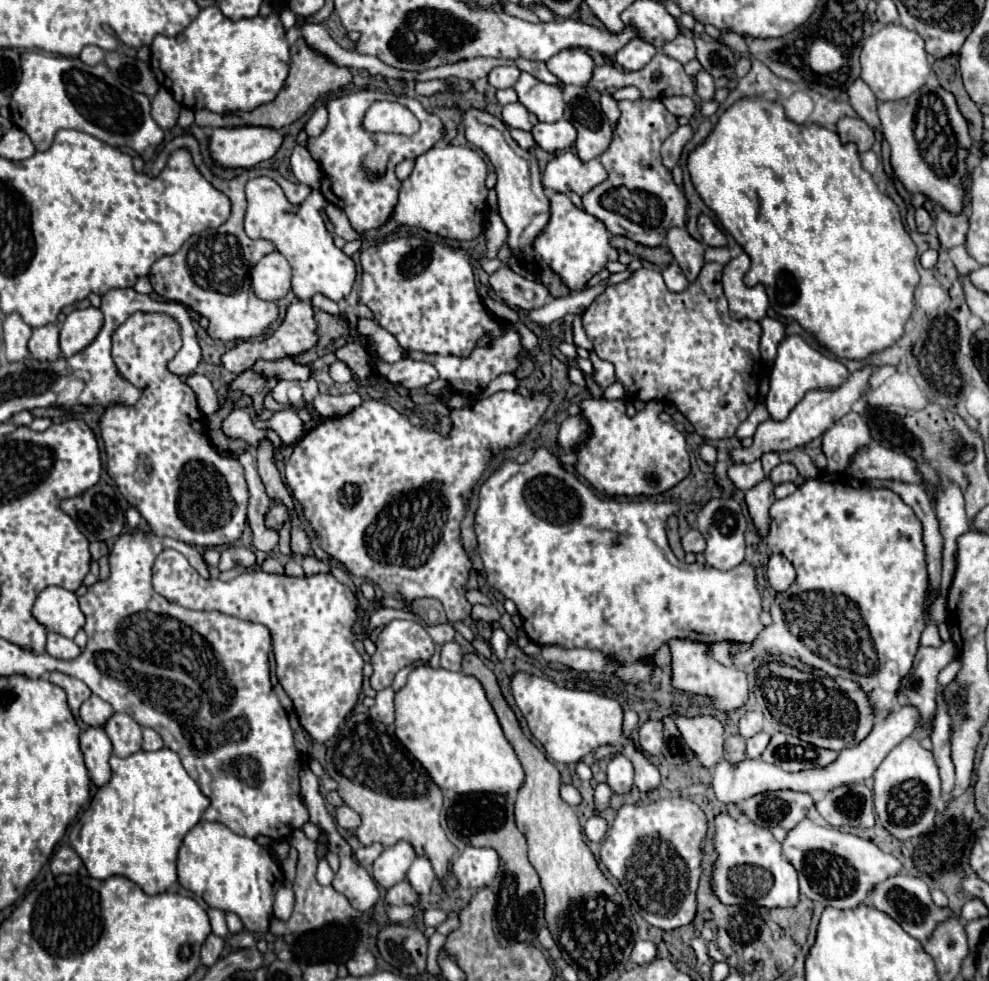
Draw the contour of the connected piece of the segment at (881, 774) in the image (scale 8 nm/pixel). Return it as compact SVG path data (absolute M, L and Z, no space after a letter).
M914 736L904 738L882 760L874 774L874 804L884 828L898 840L908 840L924 834L936 816L936 802L940 798L940 774L930 750L922 748Z

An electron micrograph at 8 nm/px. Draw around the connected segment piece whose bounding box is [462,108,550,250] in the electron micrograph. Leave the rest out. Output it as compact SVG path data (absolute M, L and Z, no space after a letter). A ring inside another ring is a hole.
M468 108L462 114L462 120L464 120L466 140L472 146L480 148L488 156L488 160L494 166L494 172L498 174L498 182L496 182L494 190L498 194L500 216L510 232L508 246L512 250L530 246L532 240L540 234L540 230L546 226L546 222L550 218L550 210L548 210L550 202L548 202L542 182L540 182L540 170L538 170L536 158L528 150L520 148L516 144L516 140L510 136L508 126L500 118L492 116L490 112L480 110L480 108Z

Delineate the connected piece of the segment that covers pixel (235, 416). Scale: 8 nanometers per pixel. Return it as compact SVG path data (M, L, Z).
M234 408L234 410L222 420L222 432L224 432L228 438L240 438L240 440L248 442L248 444L254 446L254 448L256 448L262 440L272 442L276 450L282 448L280 436L278 436L274 430L270 430L270 428L258 430L258 428L252 424L248 412L242 410L242 408Z

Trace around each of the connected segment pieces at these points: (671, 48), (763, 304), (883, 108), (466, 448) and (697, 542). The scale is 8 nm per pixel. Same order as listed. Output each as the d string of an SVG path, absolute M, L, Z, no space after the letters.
M680 32L674 40L670 40L668 44L664 44L664 46L662 46L662 52L664 52L666 56L678 60L680 64L686 64L686 62L690 62L692 58L696 58L694 40L688 38L688 36L684 36L682 32Z
M746 252L732 258L724 266L724 276L722 276L724 294L728 298L732 318L736 318L736 320L740 320L740 318L762 320L768 312L768 296L766 296L762 284L748 288L742 282L742 276L748 272L748 268L750 268L750 258Z
M932 74L922 90L916 90L904 100L878 102L878 116L882 122L884 138L892 148L892 168L898 180L910 192L922 192L948 212L962 210L962 188L960 182L966 174L966 156L972 144L968 124L956 106L952 92L940 86Z
M500 391L490 398L484 398L484 400L478 400L472 408L464 408L464 410L452 410L450 414L450 420L454 424L452 432L448 438L436 434L434 430L426 430L426 428L416 428L408 422L408 418L404 418L402 414L398 414L390 404L386 402L380 402L380 400L372 400L372 398L366 398L362 402L360 408L352 410L350 414L346 416L338 416L338 418L328 418L324 422L320 422L316 428L312 428L296 446L294 446L294 452L290 454L290 458L286 460L286 484L288 488L292 490L294 498L300 502L302 506L302 512L304 512L304 518L310 522L312 530L316 532L318 536L318 544L320 548L332 556L334 560L342 562L344 568L354 574L354 576L362 576L362 578L368 578L372 582L376 582L386 594L400 594L402 600L406 600L408 604L416 598L436 598L442 602L444 610L446 610L446 616L448 616L448 622L458 622L458 620L464 620L470 616L470 602L466 600L466 580L468 580L468 574L470 574L470 560L460 544L460 520L464 516L464 496L470 494L472 486L478 482L478 478L482 476L488 460L492 458L492 454L508 448L508 446L514 446L520 442L520 438L524 434L528 434L536 422L540 420L540 416L544 414L544 410L547 409L550 404L551 397L547 394L536 394L532 398L524 398L524 396L518 394L516 391Z
M688 530L688 534L682 536L682 548L684 548L684 552L700 554L700 552L704 552L706 542L698 530Z

